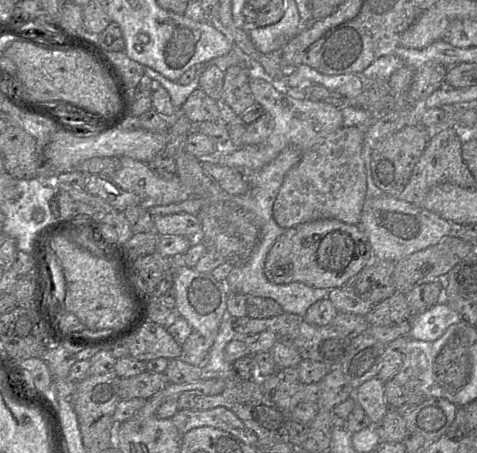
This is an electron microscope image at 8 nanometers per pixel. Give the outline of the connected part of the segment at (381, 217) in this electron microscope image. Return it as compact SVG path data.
M390 195L366 198L359 225L368 237L374 258L392 262L437 244L455 229L442 216Z

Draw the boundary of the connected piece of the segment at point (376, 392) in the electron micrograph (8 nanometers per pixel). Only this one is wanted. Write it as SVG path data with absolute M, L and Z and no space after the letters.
M372 378L353 393L355 402L364 409L371 425L377 424L389 410L385 400L384 384L380 379Z

